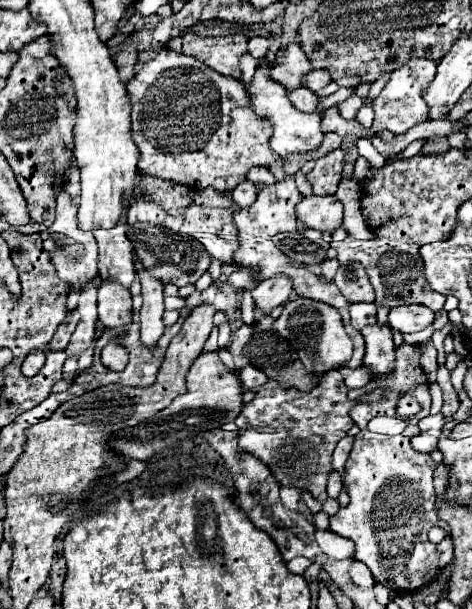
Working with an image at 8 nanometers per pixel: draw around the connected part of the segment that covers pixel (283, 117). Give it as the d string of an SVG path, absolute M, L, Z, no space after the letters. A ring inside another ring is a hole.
M263 59L259 65L257 65L257 71L253 75L253 81L249 85L245 85L249 97L251 97L251 105L253 105L253 111L261 117L267 117L275 131L273 131L273 137L271 137L271 149L279 155L279 157L287 157L291 153L307 153L307 151L315 151L321 143L323 143L323 131L321 131L321 113L315 111L315 113L301 113L297 111L291 101L287 99L287 89L283 85L277 85L273 79L269 79L269 61Z

